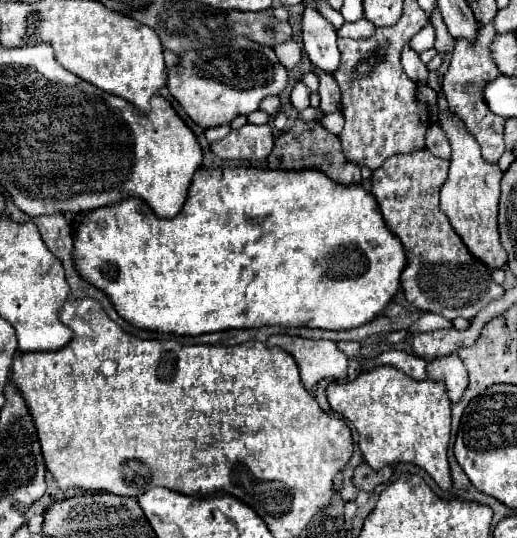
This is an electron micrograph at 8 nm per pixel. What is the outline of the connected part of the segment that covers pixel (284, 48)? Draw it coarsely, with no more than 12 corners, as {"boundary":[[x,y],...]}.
{"boundary":[[294,40],[276,44],[278,60],[294,68],[302,58],[302,48]]}

